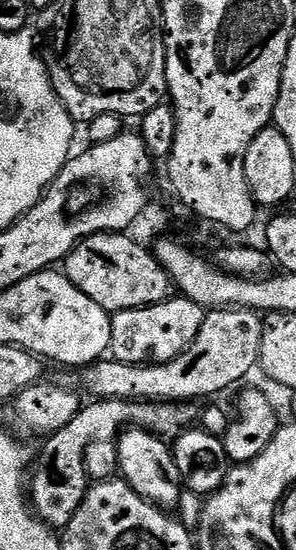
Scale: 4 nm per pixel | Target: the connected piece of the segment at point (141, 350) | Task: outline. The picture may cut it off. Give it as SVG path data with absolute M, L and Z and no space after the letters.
M171 296L154 306L117 311L110 320L112 340L109 353L113 361L128 364L167 362L180 356L180 352L196 340L196 332L200 332L200 324L204 324L206 316L207 311L200 304L181 296Z

